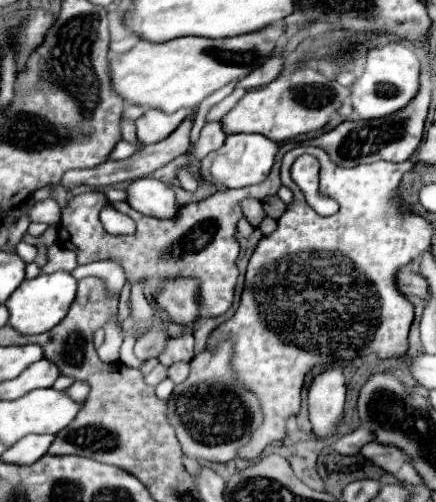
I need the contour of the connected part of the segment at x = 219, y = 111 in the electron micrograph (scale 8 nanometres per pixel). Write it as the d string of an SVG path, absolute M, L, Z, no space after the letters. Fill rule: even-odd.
M236 88L230 96L226 96L222 102L218 102L216 106L210 108L210 112L206 114L206 122L214 122L214 120L218 122L218 120L220 120L220 118L222 118L222 116L224 116L224 114L226 114L226 112L244 96L244 94L246 94L244 88Z

